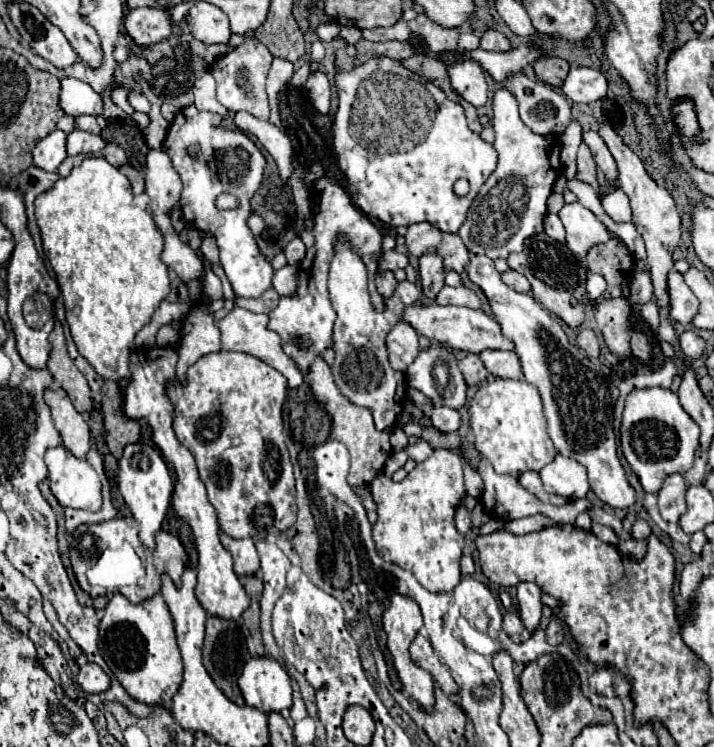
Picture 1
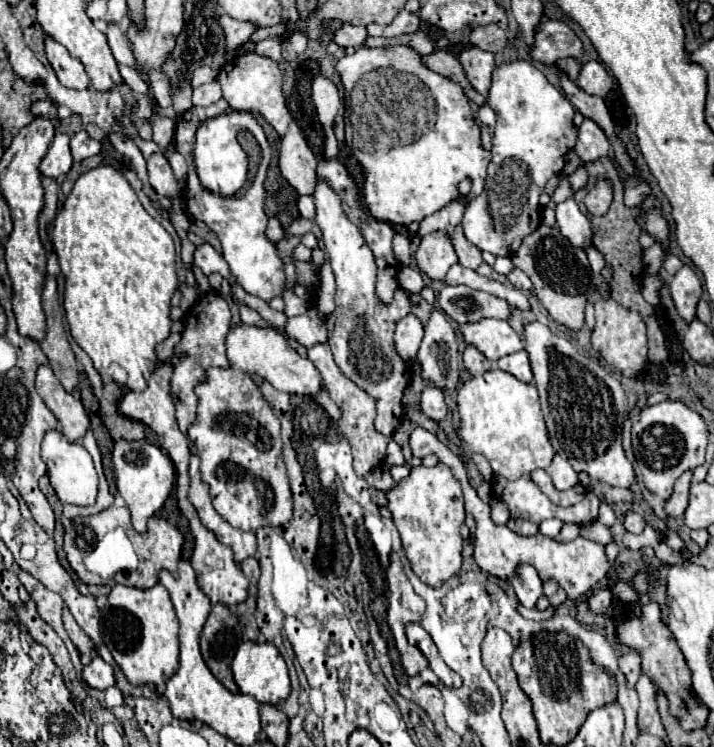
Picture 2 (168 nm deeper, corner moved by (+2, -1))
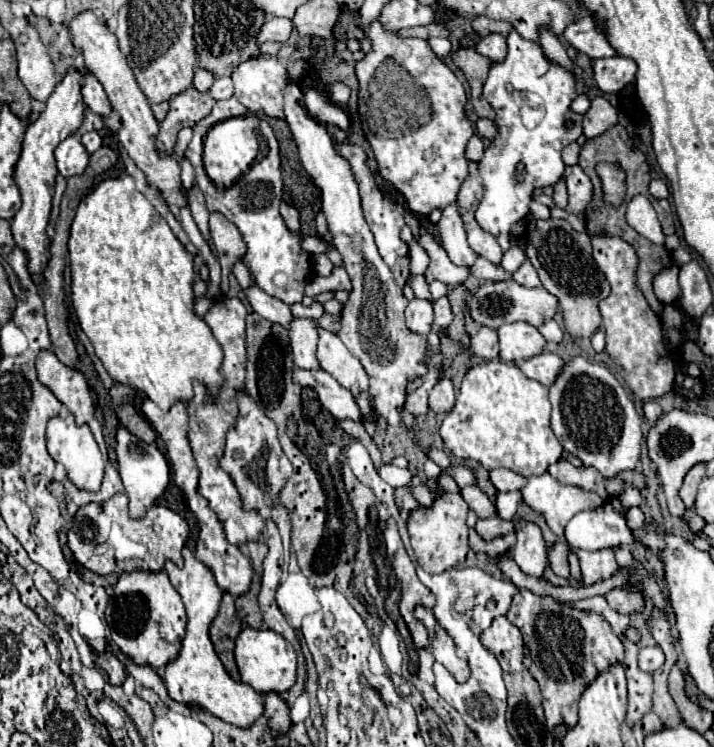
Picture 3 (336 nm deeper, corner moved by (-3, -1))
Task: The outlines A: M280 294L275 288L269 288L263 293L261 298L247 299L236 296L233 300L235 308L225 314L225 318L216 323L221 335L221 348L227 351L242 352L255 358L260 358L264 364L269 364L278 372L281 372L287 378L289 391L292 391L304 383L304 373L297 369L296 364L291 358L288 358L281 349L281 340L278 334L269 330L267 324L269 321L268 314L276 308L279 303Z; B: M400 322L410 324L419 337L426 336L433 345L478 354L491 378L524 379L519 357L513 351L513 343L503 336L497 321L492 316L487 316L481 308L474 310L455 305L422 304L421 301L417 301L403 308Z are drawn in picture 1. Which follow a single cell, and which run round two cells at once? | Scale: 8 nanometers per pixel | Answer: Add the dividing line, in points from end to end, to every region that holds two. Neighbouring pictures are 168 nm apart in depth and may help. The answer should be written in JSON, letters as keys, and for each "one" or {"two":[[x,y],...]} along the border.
{"A":{"two":[[235,307],[244,307],[267,314]]},"B":{"two":[[512,350],[486,348],[477,353]]}}

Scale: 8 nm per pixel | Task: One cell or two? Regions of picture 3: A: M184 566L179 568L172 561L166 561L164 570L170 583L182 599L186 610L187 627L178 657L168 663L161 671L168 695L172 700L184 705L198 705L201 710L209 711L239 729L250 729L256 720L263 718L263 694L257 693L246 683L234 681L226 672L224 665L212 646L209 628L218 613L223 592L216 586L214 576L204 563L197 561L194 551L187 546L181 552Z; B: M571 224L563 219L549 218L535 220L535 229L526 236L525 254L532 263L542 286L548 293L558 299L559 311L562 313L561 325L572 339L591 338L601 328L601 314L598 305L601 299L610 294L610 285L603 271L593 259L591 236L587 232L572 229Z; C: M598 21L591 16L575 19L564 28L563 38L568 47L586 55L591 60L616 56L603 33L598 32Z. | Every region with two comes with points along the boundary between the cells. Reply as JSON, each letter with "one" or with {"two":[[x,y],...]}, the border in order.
{"A":"one","B":"one","C":"one"}

